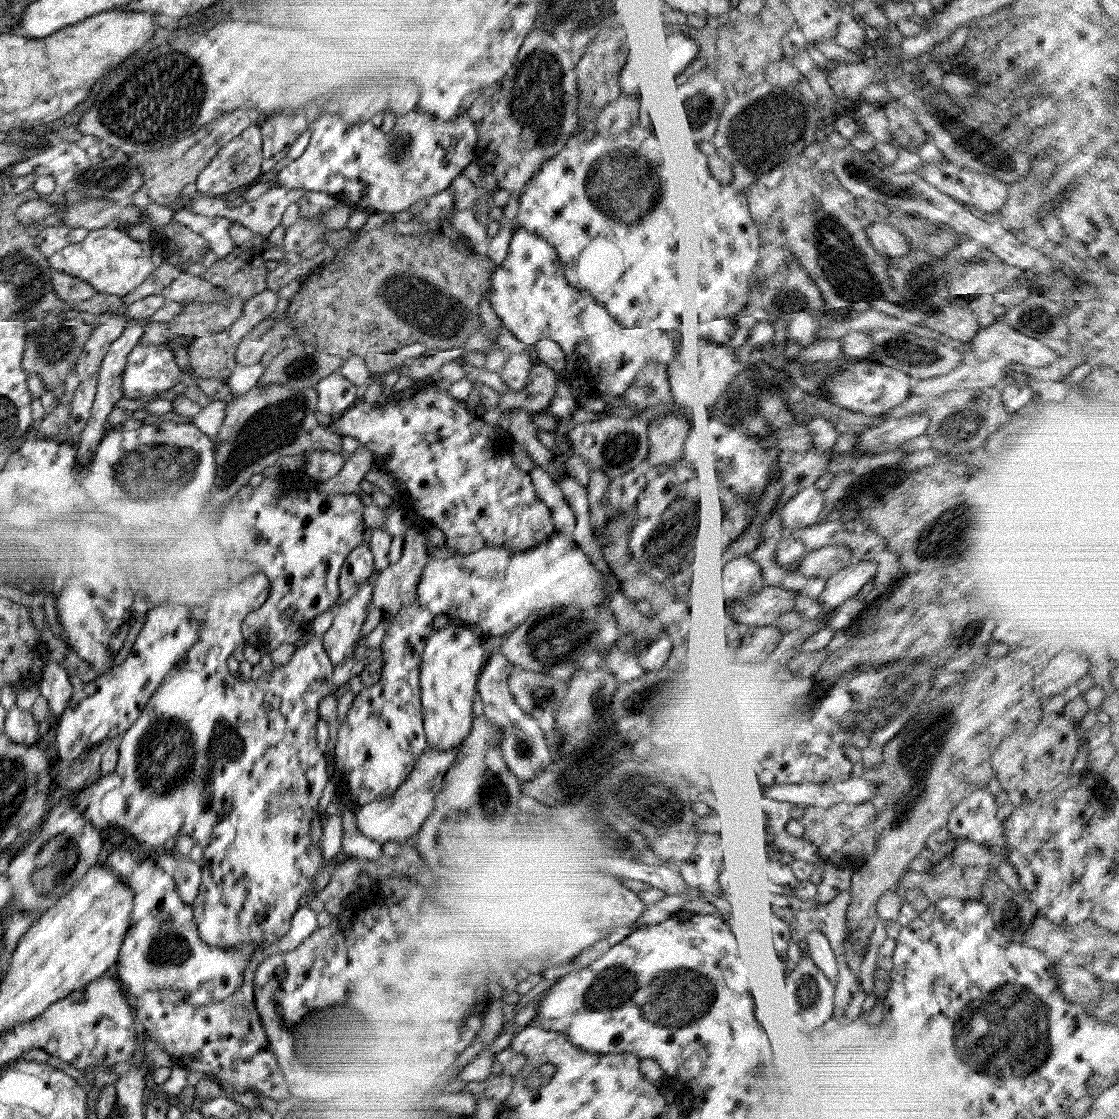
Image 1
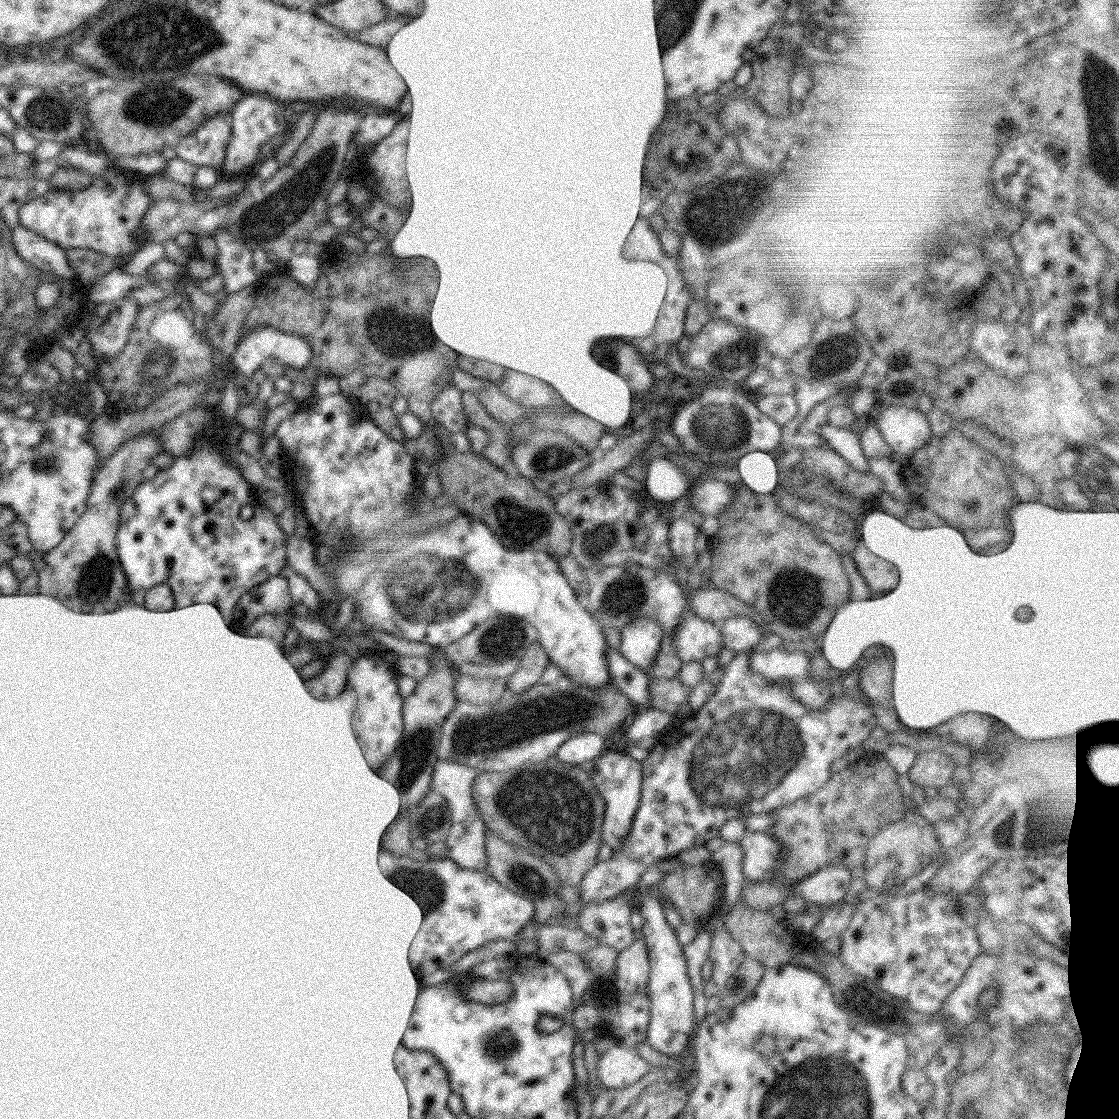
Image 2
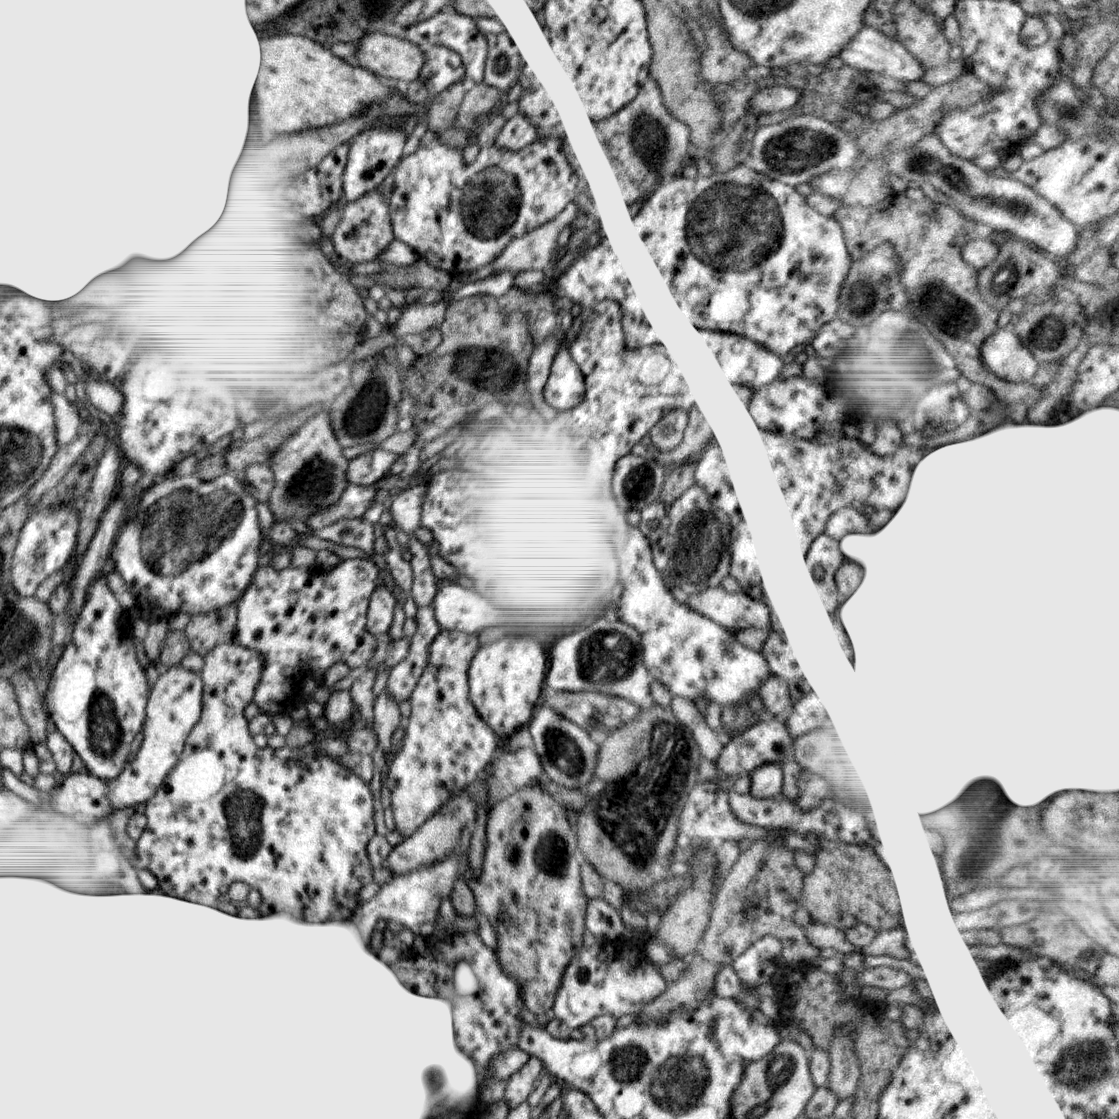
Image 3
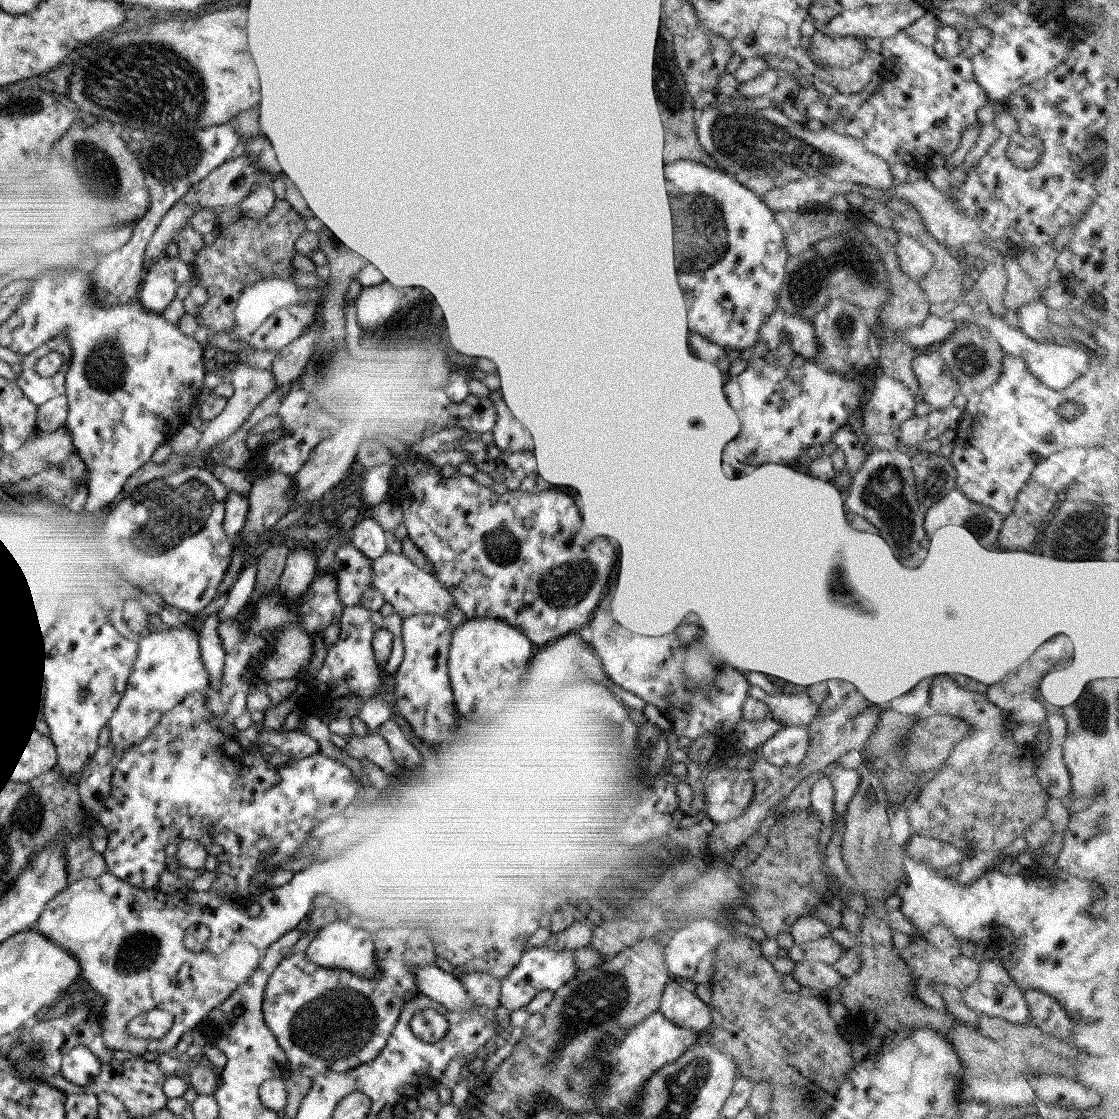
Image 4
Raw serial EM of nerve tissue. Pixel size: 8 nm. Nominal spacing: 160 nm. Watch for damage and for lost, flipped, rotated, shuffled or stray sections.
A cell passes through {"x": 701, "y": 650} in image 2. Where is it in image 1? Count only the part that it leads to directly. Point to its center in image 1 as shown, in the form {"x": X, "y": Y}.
{"x": 767, "y": 608}

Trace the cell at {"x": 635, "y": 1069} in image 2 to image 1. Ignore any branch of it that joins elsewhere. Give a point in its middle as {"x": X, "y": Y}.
{"x": 809, "y": 996}

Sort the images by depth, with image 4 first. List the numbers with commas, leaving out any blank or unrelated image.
4, 3, 1, 2

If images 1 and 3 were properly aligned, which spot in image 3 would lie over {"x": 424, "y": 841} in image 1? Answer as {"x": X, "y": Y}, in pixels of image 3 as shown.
{"x": 483, "y": 871}

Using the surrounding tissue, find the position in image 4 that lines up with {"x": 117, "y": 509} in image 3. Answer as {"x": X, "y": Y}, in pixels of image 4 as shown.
{"x": 83, "y": 503}

